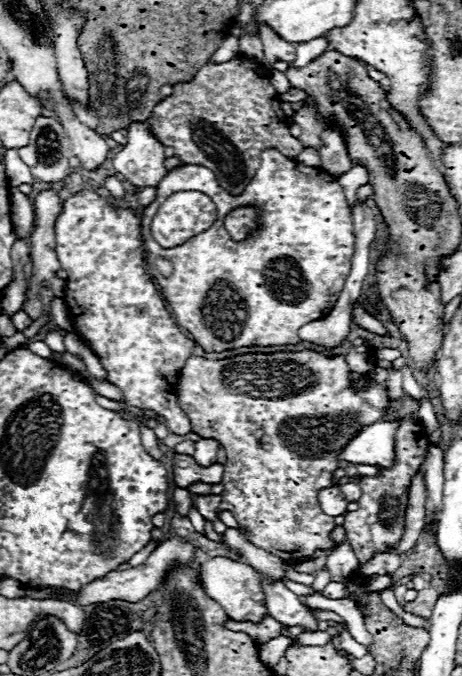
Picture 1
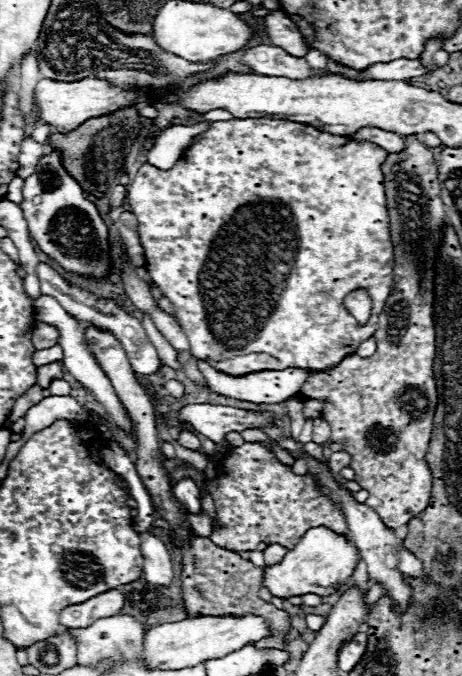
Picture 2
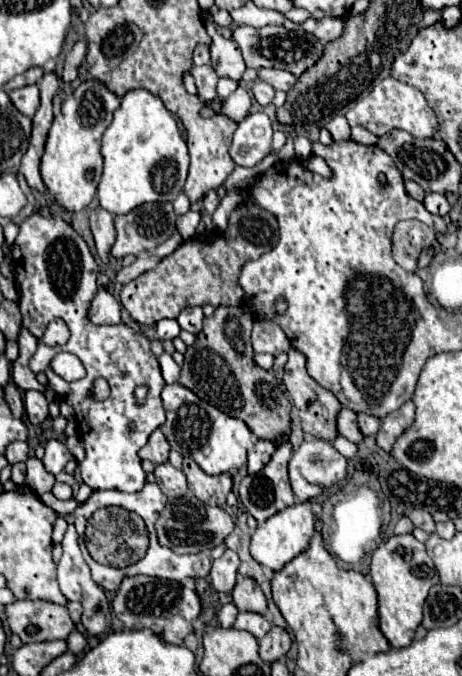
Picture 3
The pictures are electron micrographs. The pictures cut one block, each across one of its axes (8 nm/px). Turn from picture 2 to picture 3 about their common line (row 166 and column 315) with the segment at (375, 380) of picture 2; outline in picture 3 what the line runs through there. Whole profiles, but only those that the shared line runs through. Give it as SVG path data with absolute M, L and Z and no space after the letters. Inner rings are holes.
M290 348L288 352L288 362L284 366L284 386L292 398L292 404L298 412L298 418L300 418L300 424L302 424L302 430L304 434L312 434L316 438L322 438L322 440L334 440L338 436L338 430L336 430L336 418L338 418L338 412L342 408L342 404L338 402L338 398L322 388L316 380L312 380L306 372L306 358Z

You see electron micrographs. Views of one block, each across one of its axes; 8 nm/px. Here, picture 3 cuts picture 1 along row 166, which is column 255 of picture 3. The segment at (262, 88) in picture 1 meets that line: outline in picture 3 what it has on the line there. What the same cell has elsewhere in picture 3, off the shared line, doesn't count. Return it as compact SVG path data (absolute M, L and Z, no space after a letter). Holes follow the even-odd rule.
M244 202L230 214L226 232L216 232L212 240L184 242L154 270L148 270L136 280L124 284L120 292L122 306L136 322L146 326L154 326L164 318L176 318L180 310L188 306L242 306L246 298L238 286L242 264L270 252L274 244L278 244L276 218L266 210Z

